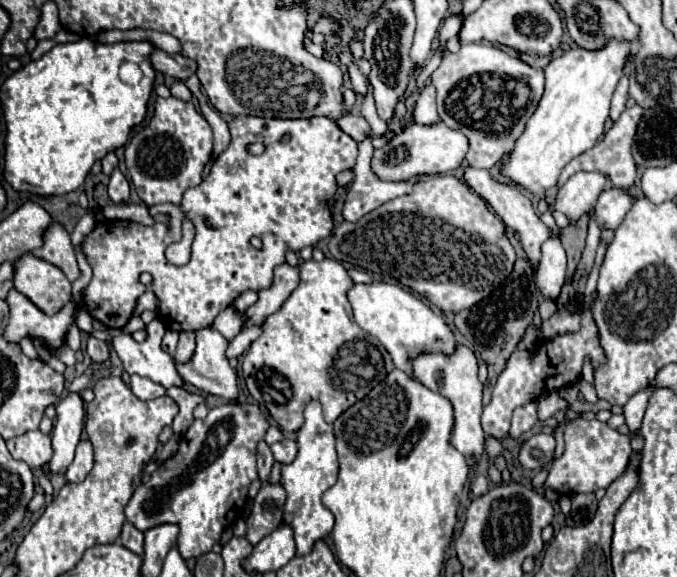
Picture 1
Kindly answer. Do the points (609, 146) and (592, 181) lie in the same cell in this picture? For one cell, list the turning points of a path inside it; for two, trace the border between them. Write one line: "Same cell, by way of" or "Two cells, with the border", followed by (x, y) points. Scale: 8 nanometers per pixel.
Two cells, with the border (558, 188), (560, 188), (575, 172), (580, 171), (598, 170), (599, 172), (602, 172), (606, 177), (608, 177), (609, 184)

